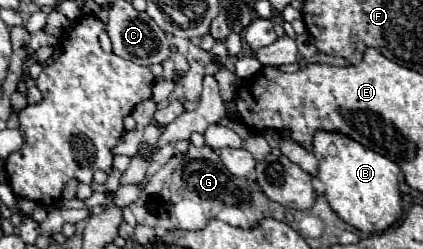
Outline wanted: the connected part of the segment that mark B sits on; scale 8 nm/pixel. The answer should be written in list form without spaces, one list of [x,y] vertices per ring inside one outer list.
[[[315,131],[313,153],[319,161],[317,177],[325,185],[325,197],[345,223],[361,233],[381,233],[401,219],[401,169],[397,163],[337,131]]]

